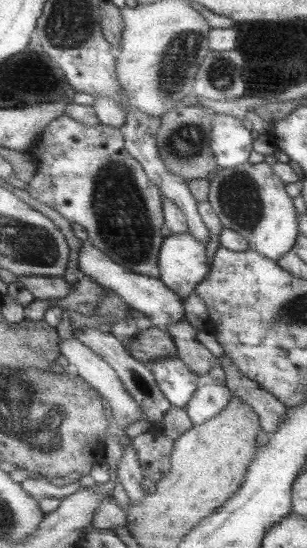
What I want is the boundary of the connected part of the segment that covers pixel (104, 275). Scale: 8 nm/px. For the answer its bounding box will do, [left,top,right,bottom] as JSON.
[77,241,184,331]

